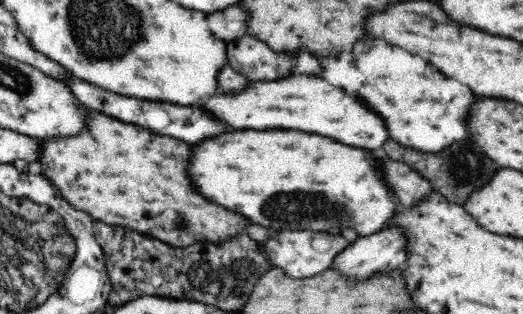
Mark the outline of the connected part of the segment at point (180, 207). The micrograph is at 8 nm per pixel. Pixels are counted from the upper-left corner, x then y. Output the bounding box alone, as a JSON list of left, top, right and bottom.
[39,112,251,248]

